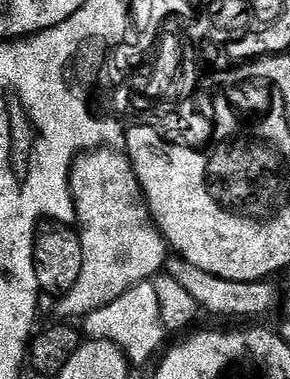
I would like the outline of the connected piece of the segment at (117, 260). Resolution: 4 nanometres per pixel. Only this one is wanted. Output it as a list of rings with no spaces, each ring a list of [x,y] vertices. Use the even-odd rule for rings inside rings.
[[[97,148],[83,153],[72,166],[70,174],[72,183],[72,198],[76,202],[76,224],[82,242],[82,274],[78,274],[78,282],[74,290],[65,296],[59,297],[61,317],[84,316],[94,314],[110,302],[114,302],[126,290],[136,284],[151,281],[165,271],[170,249],[164,240],[164,235],[158,230],[152,212],[144,197],[142,186],[134,174],[134,166],[129,162],[123,151],[115,148]]]

